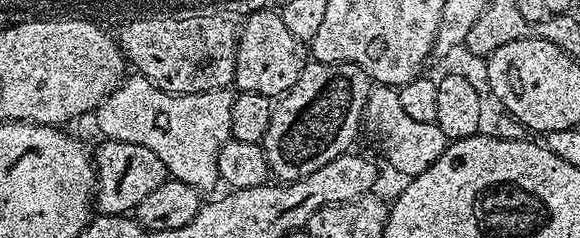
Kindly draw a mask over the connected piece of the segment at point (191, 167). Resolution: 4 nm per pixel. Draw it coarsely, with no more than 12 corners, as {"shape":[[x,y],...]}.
{"shape":[[133,74],[102,137],[147,146],[172,179],[219,184],[229,88],[175,96]]}

